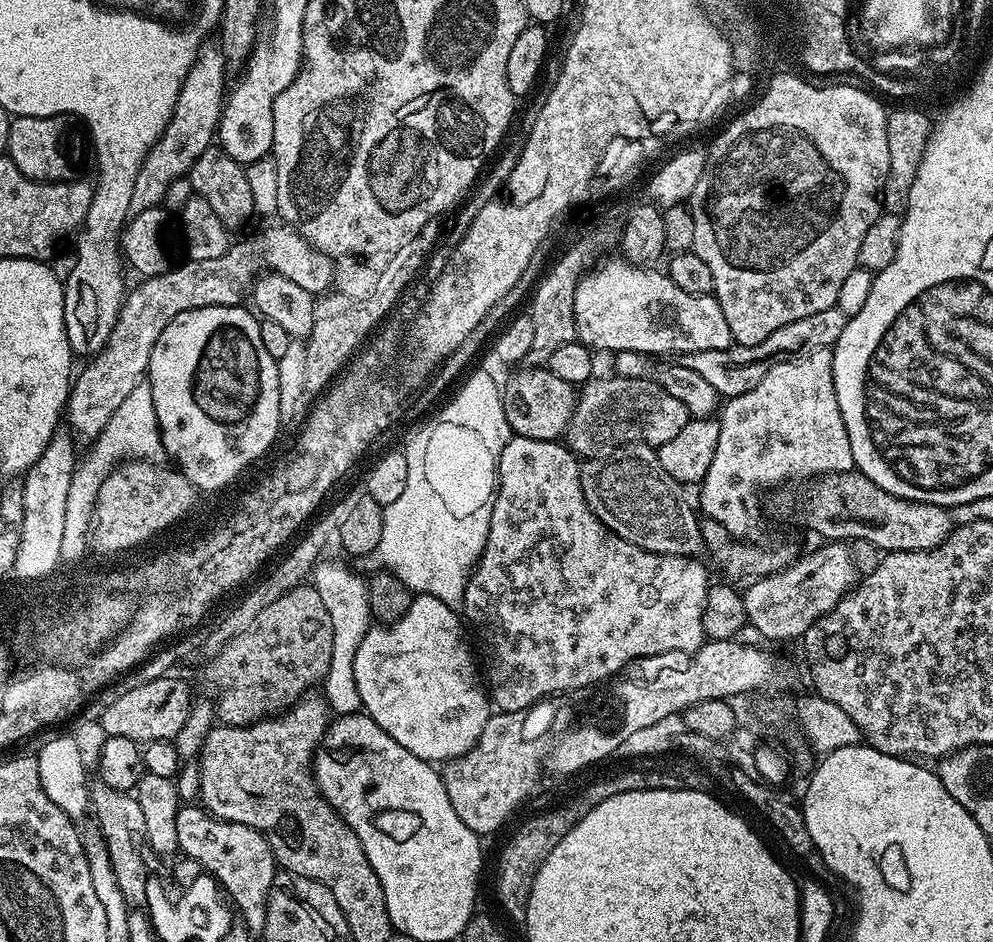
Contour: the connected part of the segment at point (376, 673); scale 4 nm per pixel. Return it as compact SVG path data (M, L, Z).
M417 595L410 610L398 620L387 626L369 628L355 655L354 682L358 682L363 711L374 718L374 722L378 722L398 746L406 746L410 754L429 762L447 762L465 756L480 741L490 715L490 696L482 683L481 673L480 676L476 673L463 627L457 609L446 606L446 602L433 596Z

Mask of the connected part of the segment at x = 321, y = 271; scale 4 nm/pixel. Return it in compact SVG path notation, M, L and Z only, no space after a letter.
M288 226L280 228L268 228L261 236L256 236L253 240L248 240L245 244L233 243L222 258L206 258L205 260L185 259L184 264L169 267L168 271L141 279L140 285L136 289L129 291L124 297L124 304L120 307L118 322L114 322L114 330L110 332L110 338L102 350L91 357L90 362L84 369L79 369L78 375L71 381L66 405L66 424L73 428L71 431L77 437L81 436L86 442L92 442L107 424L118 406L122 405L126 397L130 395L134 386L138 386L146 380L148 367L150 366L150 354L166 326L178 318L178 314L189 312L195 308L209 308L210 306L226 306L227 304L236 306L240 300L249 295L250 289L257 279L261 270L277 272L290 282L295 282L297 286L302 286L302 290L313 294L324 294L333 287L334 265L332 259L321 252L306 238L302 238L299 232Z

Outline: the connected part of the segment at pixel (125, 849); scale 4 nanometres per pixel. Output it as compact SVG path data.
M101 782L93 783L90 788L90 812L96 815L95 827L108 847L110 862L114 866L114 878L118 878L118 890L122 890L129 906L144 906L147 902L146 884L150 877L148 864L144 861L146 820L135 795L119 792L117 788Z

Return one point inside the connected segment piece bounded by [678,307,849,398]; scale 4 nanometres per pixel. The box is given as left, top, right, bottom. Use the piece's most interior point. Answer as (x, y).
(739, 368)

